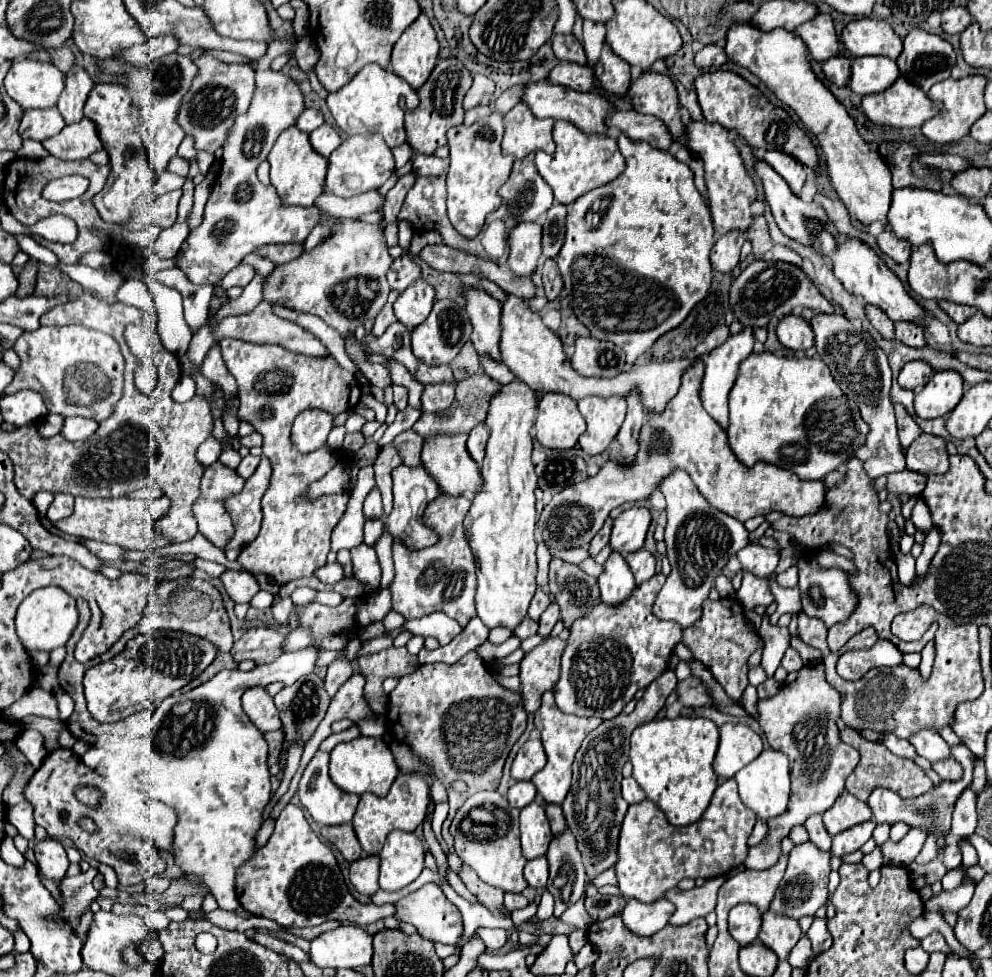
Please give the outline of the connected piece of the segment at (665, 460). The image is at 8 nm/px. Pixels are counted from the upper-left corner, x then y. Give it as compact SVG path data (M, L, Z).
M696 358L684 370L680 390L666 404L664 412L660 416L646 416L640 430L640 450L632 468L620 468L616 460L608 460L596 476L572 484L552 496L540 514L540 536L548 548L588 548L590 540L616 506L634 500L648 500L652 492L660 488L660 480L676 468L690 474L694 486L712 508L718 508L740 522L758 514L766 516L774 510L782 510L788 516L804 516L816 512L824 504L826 492L822 480L798 480L792 472L766 462L756 462L752 468L746 468L736 456L732 456L726 430L720 428L720 424L716 424L700 404L702 378L704 360Z

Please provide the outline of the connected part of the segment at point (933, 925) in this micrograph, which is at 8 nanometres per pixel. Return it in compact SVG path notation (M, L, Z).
M924 911L922 916L919 916L910 924L909 928L911 934L914 934L916 938L925 938L934 931L944 932L944 938L950 946L954 946L954 952L958 952L960 956L969 958L972 954L966 948L962 948L952 932L952 927L950 927L942 918L942 915L936 912Z

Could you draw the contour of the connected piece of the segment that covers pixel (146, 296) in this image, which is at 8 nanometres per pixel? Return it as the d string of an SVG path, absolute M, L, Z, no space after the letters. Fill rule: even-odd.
M128 278L126 284L122 286L122 294L118 296L124 304L132 304L134 308L141 309L146 312L154 312L155 305L154 300L148 288L142 280L138 278ZM130 288L130 290L126 290Z

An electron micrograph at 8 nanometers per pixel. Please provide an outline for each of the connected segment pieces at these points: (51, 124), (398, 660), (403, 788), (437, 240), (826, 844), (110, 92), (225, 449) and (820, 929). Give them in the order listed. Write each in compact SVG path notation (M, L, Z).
M58 108L46 110L26 110L20 122L20 136L22 138L38 138L38 142L56 136L66 126L64 118L60 116Z
M388 648L378 654L360 656L358 670L366 678L366 700L376 714L384 714L386 710L386 692L382 690L382 682L394 674L412 674L418 668L418 658L410 656L406 648Z
M400 774L394 780L388 796L384 798L378 798L374 794L362 794L358 810L354 814L354 832L362 844L362 850L374 856L382 850L384 840L392 830L414 832L426 816L426 806L428 806L428 786L420 776L410 776L410 774L408 776Z
M415 231L409 252L414 256L418 256L424 246L432 244L443 244L443 239L437 232Z
M810 816L804 826L806 826L808 834L810 834L810 840L812 840L820 850L830 850L832 838L830 838L830 834L826 832L826 828L824 828L824 824L822 824L822 816Z
M96 84L84 104L84 116L96 124L104 150L110 156L110 168L112 168L106 186L92 198L92 202L106 222L122 224L128 220L134 200L138 196L148 194L152 184L156 182L156 174L148 164L144 144L140 138L140 112L124 86Z
M227 439L226 443L222 444L222 454L220 454L220 462L222 464L226 464L228 468L236 468L238 464L240 464L240 460L242 460L242 456L238 454L238 450L229 443Z
M814 917L812 926L808 930L808 938L812 940L812 952L820 954L832 946L832 936L826 928L826 918Z

